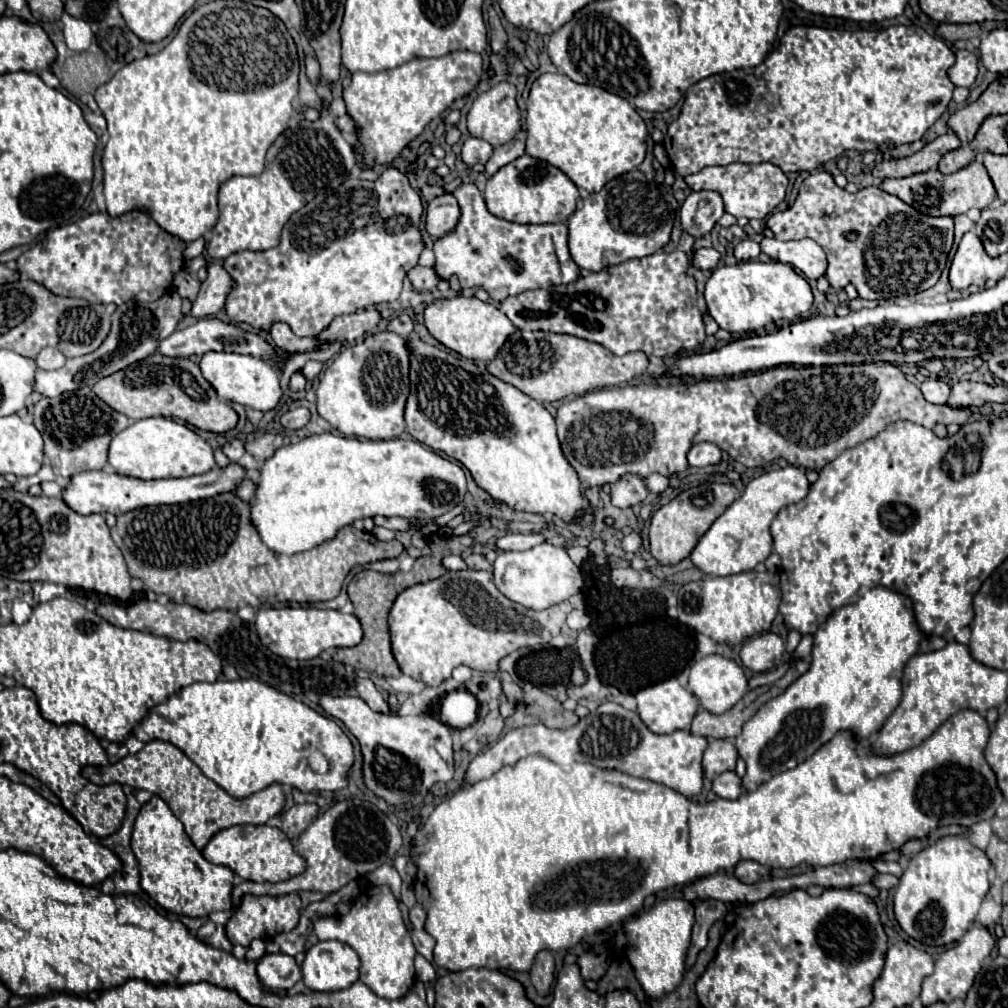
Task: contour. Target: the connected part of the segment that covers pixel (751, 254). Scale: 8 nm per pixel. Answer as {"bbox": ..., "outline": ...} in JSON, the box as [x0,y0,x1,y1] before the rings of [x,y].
{"bbox":[734,238,760,260],"outline":[[[750,238],[740,240],[738,246],[734,248],[736,260],[754,260],[754,258],[758,258],[758,254],[760,254],[760,244]]]}

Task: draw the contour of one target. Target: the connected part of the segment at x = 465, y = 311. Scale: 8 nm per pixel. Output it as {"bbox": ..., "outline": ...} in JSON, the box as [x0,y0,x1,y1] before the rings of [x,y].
{"bbox":[424,294,514,362],"outline":[[[462,294],[434,300],[432,304],[428,304],[424,310],[424,324],[428,332],[446,348],[458,352],[464,358],[484,362],[490,362],[500,350],[500,346],[506,342],[506,338],[514,332],[514,326],[508,316],[504,316],[504,312],[500,312],[496,306],[492,306],[490,302],[482,302],[474,296],[468,298]]]}

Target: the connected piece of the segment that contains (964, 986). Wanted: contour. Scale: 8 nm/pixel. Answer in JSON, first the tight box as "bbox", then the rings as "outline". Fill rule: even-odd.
{"bbox":[920,924,994,1006],"outline":[[[974,924],[952,948],[944,950],[940,954],[940,958],[936,960],[934,972],[922,982],[922,994],[920,994],[922,1004],[924,1006],[930,1006],[934,1002],[946,1002],[948,1004],[948,1002],[952,1002],[956,998],[966,998],[966,992],[972,988],[974,978],[982,968],[980,956],[982,956],[982,960],[988,958],[992,948],[994,948],[994,938],[988,932],[988,928]]]}

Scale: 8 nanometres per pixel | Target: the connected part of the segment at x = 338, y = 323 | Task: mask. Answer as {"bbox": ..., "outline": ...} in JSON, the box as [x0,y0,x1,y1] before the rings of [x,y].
{"bbox":[316,308,382,346],"outline":[[[374,308],[336,316],[336,320],[332,320],[332,324],[328,328],[324,328],[324,332],[320,332],[316,338],[326,340],[330,344],[340,342],[342,346],[348,346],[348,344],[354,344],[354,340],[362,338],[366,332],[374,332],[374,328],[378,326],[380,320],[382,320],[382,316]]]}

